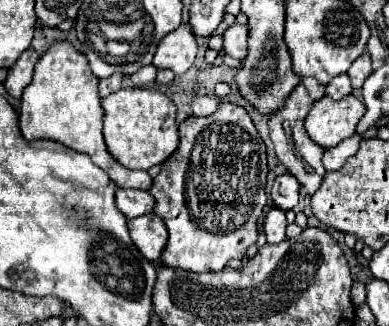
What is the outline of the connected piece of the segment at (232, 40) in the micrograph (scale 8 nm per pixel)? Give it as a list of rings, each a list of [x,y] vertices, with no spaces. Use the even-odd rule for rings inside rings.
[[[233,24],[227,28],[223,34],[223,52],[237,60],[243,60],[247,54],[247,34],[249,30],[243,24]]]

